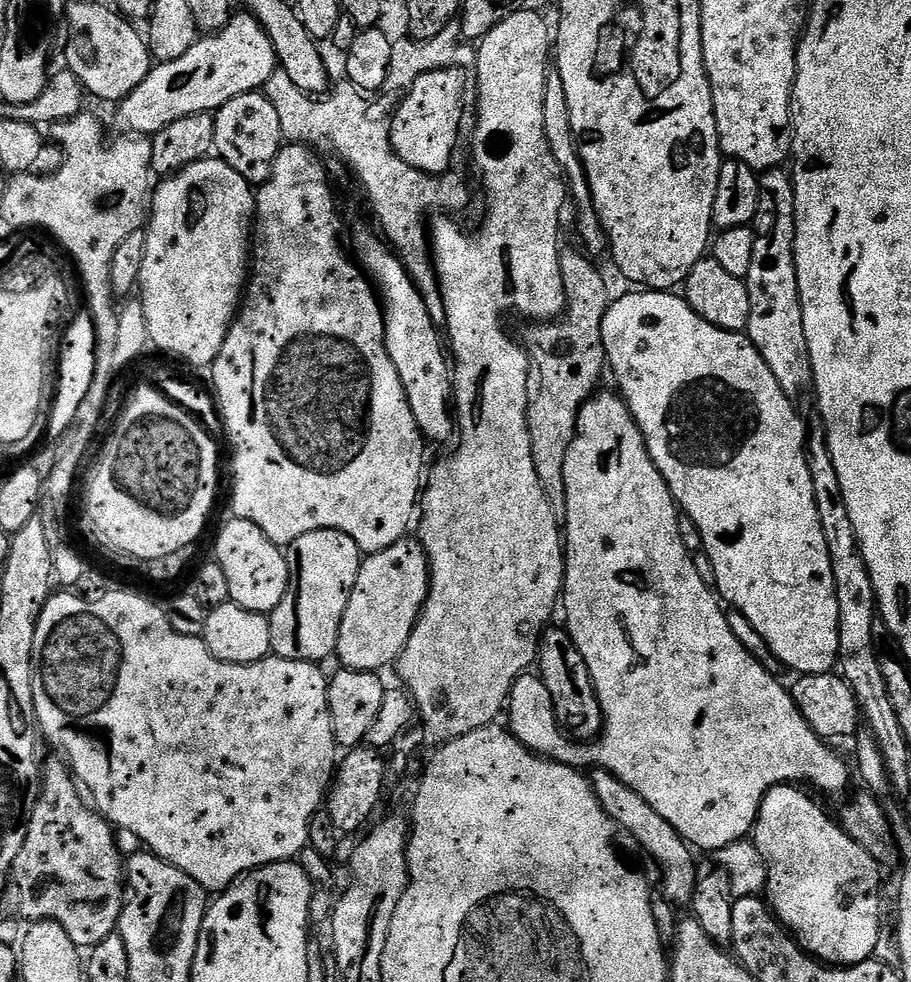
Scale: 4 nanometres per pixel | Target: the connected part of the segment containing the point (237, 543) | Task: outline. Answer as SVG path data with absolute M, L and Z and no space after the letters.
M229 519L229 524L216 536L215 563L220 564L222 571L226 574L227 585L229 586L228 599L231 603L242 606L251 612L262 612L271 614L282 602L282 598L288 589L288 558L282 551L281 545L270 542L254 522L245 520Z

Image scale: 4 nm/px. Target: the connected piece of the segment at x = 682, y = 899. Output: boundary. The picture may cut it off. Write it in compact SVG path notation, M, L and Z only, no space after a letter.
M604 768L593 769L589 773L589 780L599 804L606 814L623 831L624 829L634 836L637 844L643 852L650 856L660 870L664 880L662 893L674 906L687 907L696 892L698 875L694 864L693 849L688 842L681 838L676 830L670 826L670 822L662 818L660 814L640 794L630 790L620 779L614 778Z

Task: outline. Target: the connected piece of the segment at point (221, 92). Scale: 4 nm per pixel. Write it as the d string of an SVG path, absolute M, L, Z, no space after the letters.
M240 14L233 15L232 19L229 20L227 26L220 32L213 32L205 35L203 38L197 39L194 46L190 46L190 50L186 50L186 54L182 54L182 58L174 58L169 64L157 63L150 70L150 74L146 74L146 78L137 88L130 93L126 99L119 101L118 108L120 108L120 124L125 133L128 134L155 134L161 132L166 126L170 126L170 122L178 122L178 118L186 118L190 114L198 114L199 112L210 112L215 113L222 107L226 102L230 102L236 96L241 96L247 92L255 92L263 89L264 85L267 84L268 79L278 71L278 65L276 63L276 51L274 46L270 42L270 38L264 33L264 27L256 21L255 16L251 14Z

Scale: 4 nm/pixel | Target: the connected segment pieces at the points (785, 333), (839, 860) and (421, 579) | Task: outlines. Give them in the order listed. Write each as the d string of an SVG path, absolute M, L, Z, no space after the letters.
M783 167L767 169L760 176L760 201L754 221L756 241L750 274L746 281L750 294L750 322L746 335L762 354L770 374L778 378L778 386L793 402L813 395L812 359L806 346L806 330L802 322L802 302L796 273L796 195L791 175Z
M779 784L776 788L771 788L765 794L764 800L760 804L760 812L756 816L756 827L754 829L754 843L756 850L764 862L764 867L768 871L768 882L766 885L766 900L773 912L776 914L777 920L784 925L785 929L794 937L797 944L808 953L809 956L823 962L828 966L851 966L861 964L863 960L873 959L876 947L880 944L880 872L881 865L876 860L870 858L870 854L866 854L862 850L862 846L858 846L858 842L854 842L854 838L850 838L847 832L835 819L832 820L807 796L804 792L799 792L799 787L790 784Z
M405 538L394 542L394 546L386 546L386 550L365 555L360 561L358 582L354 582L354 590L350 590L350 598L346 602L346 614L342 614L335 659L340 659L344 668L355 672L379 673L380 668L387 664L388 667L395 665L418 622L427 597L428 555L419 539Z

